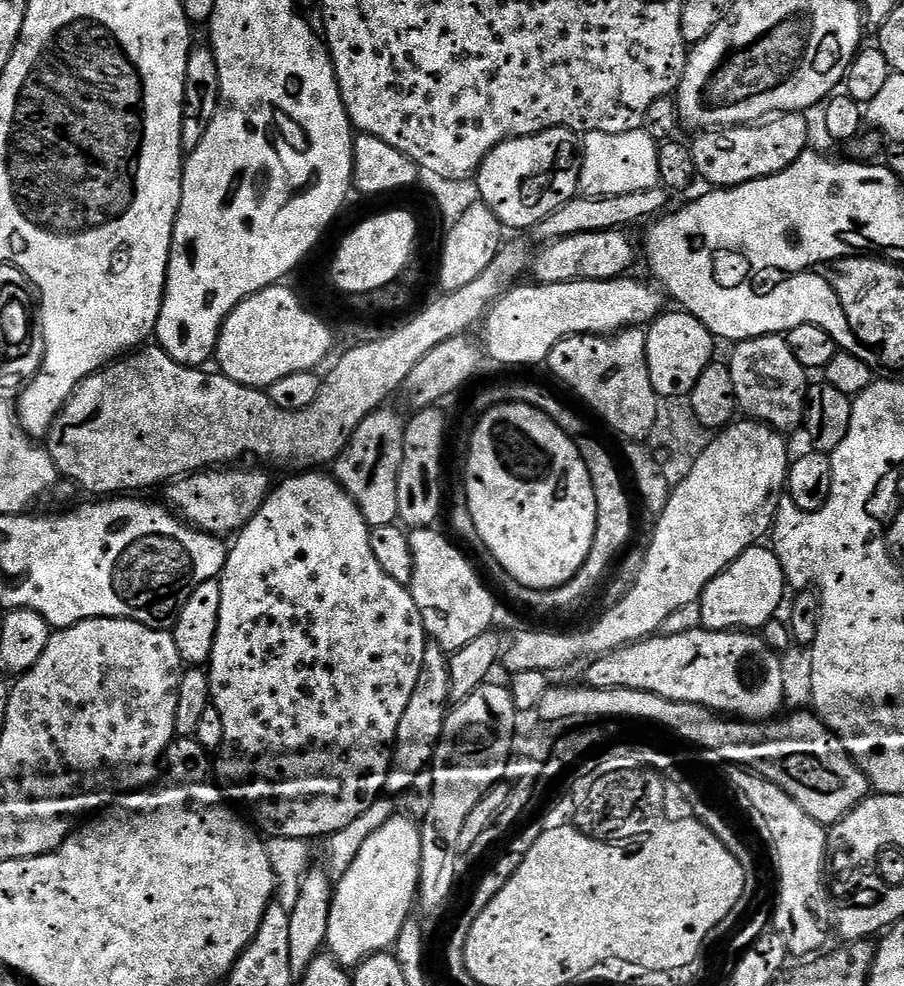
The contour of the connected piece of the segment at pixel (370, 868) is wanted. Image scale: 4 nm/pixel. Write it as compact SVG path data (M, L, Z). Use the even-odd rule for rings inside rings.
M393 814L382 826L378 826L378 830L374 830L374 834L370 834L370 838L366 838L366 842L362 842L358 858L354 858L354 862L350 862L350 866L335 881L326 948L345 969L355 969L367 956L391 949L395 945L402 926L413 915L414 905L418 900L421 858L419 823L406 816Z

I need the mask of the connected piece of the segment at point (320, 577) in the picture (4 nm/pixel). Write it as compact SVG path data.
M304 470L296 474L300 476L292 476L289 480L282 481L277 488L275 485L269 491L268 497L264 499L264 504L254 514L254 518L250 518L247 526L240 529L235 537L235 540L237 539L236 545L233 543L229 547L228 560L224 564L223 572L218 577L220 589L222 590L222 606L218 614L218 630L214 638L212 659L206 665L210 690L212 691L210 704L211 707L218 710L218 714L222 714L222 746L214 756L214 776L218 781L219 787L229 801L235 802L237 805L245 804L252 811L253 817L251 816L251 819L261 833L267 834L269 837L298 838L299 840L309 842L315 841L315 836L335 837L338 830L346 830L346 826L350 826L350 822L354 822L359 816L366 814L366 810L370 810L372 803L375 800L381 799L384 787L386 786L388 770L392 767L392 750L396 743L396 735L398 734L398 722L402 722L402 714L406 714L406 706L410 706L410 698L418 686L418 674L422 670L422 658L430 643L428 633L424 631L422 614L414 602L411 591L405 585L394 582L394 578L390 578L390 574L386 574L382 570L382 566L378 566L378 558L374 558L374 550L370 550L370 529L368 523L362 518L362 510L358 510L358 506L350 498L350 494L346 494L344 487L335 478L331 475L323 476L320 472L323 471Z

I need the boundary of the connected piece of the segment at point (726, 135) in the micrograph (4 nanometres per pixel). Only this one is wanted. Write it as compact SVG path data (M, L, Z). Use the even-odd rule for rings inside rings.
M785 112L775 118L765 119L763 122L753 122L743 126L733 126L723 130L704 130L699 133L696 141L690 144L696 175L704 179L713 189L737 188L746 182L754 182L758 178L766 178L786 170L802 153L809 151L808 119L803 112Z

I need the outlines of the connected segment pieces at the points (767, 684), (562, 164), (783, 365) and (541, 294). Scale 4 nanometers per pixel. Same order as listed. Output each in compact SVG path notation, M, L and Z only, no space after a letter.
M704 627L694 628L686 633L665 636L663 634L653 634L646 640L637 640L634 644L628 644L625 648L618 648L615 652L607 653L599 658L593 659L592 664L585 670L582 676L583 683L589 684L592 688L633 688L642 690L650 694L658 694L667 700L677 700L678 702L690 702L703 708L710 708L714 712L727 714L732 718L741 720L751 720L753 722L768 722L781 715L780 707L784 704L784 664L781 653L775 652L770 646L766 646L763 635L755 631L735 630L724 632L712 632Z
M548 128L533 136L513 136L511 140L504 140L494 150L490 150L476 172L474 185L480 191L479 199L500 219L505 229L532 230L551 212L558 210L580 192L580 157L577 133L568 128Z
M783 335L759 336L753 340L741 340L735 345L732 357L726 360L730 370L730 378L734 378L734 394L739 411L745 417L758 420L762 424L768 424L781 434L789 434L801 427L804 423L804 407L808 401L808 389L810 387L809 369L794 358L790 351L787 339Z
M628 279L576 280L565 284L531 282L513 288L483 321L483 347L487 357L489 354L500 364L543 365L550 350L554 350L566 336L610 337L629 328L651 324L666 308L661 289L651 283Z

